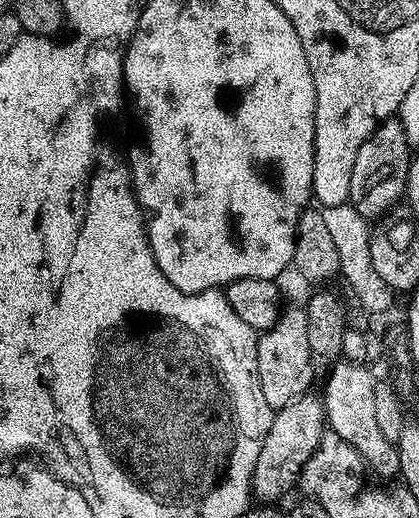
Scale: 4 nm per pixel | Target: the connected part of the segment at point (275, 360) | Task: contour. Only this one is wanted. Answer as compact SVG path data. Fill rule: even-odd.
M285 306L274 326L257 338L258 381L262 385L266 405L274 409L290 405L290 401L309 394L311 387L308 386L314 380L314 372L310 361L310 340L306 334L307 324L308 313L303 306Z

